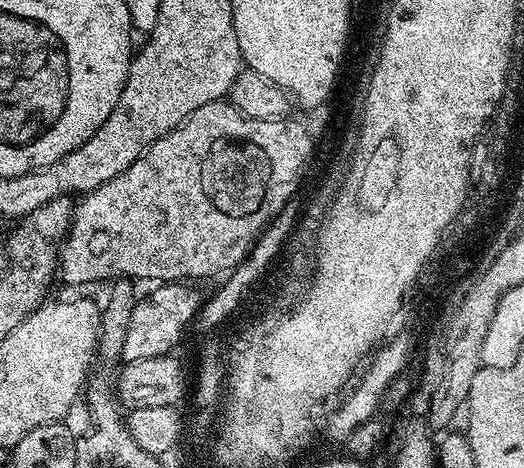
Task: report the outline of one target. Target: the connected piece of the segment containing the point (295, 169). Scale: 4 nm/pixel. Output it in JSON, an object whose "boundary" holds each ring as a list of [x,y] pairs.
{"boundary":[[[225,99],[214,100],[210,104],[200,106],[184,123],[178,128],[173,128],[168,134],[164,134],[124,174],[104,182],[96,190],[85,193],[84,198],[77,201],[74,209],[74,217],[70,219],[70,231],[66,233],[65,240],[60,245],[60,280],[66,284],[86,284],[89,280],[106,280],[111,278],[129,278],[134,282],[140,280],[154,280],[152,282],[186,282],[198,280],[202,273],[215,272],[215,269],[224,268],[229,265],[234,269],[250,253],[258,236],[267,228],[274,216],[280,214],[285,204],[294,200],[294,187],[303,183],[307,175],[308,165],[316,152],[316,140],[310,137],[310,132],[302,124],[297,124],[294,118],[283,118],[280,120],[257,120],[248,118],[243,112],[235,111],[234,136],[230,136],[230,128],[222,124],[214,128],[214,112],[222,112],[228,108]]]}

